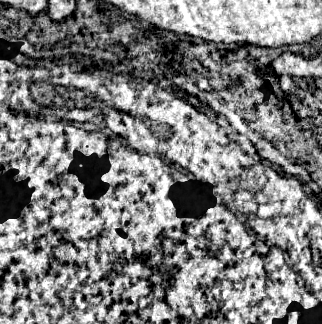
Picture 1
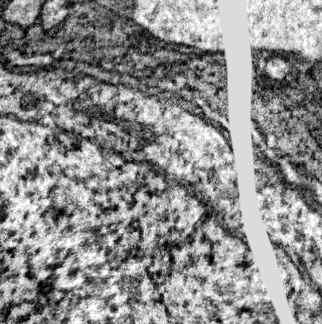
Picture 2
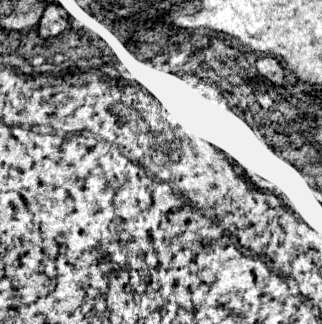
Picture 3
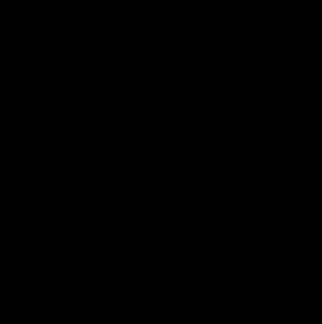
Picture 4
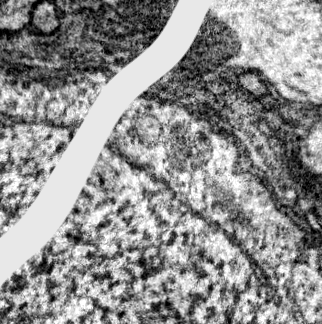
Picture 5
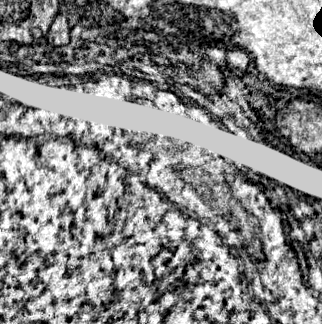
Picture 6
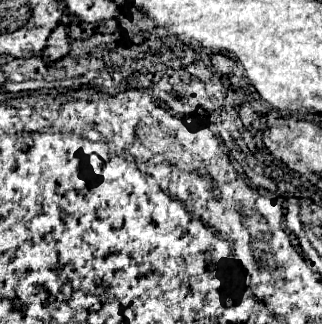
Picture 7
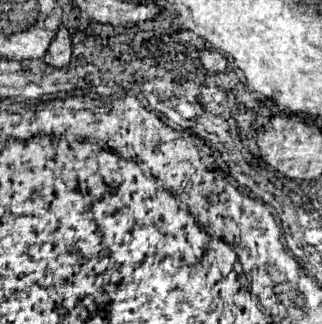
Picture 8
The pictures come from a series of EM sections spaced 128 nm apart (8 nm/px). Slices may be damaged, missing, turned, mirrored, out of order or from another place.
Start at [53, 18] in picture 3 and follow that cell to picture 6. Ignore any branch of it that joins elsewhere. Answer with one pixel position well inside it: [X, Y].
[59, 35]

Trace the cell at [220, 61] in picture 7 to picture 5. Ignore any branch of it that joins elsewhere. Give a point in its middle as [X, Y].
[252, 82]

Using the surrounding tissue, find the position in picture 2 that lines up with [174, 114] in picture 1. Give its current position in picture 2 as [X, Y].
[163, 117]

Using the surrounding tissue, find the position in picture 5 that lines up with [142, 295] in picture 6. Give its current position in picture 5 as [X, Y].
[153, 297]

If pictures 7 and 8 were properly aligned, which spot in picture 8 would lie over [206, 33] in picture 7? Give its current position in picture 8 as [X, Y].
[206, 34]

